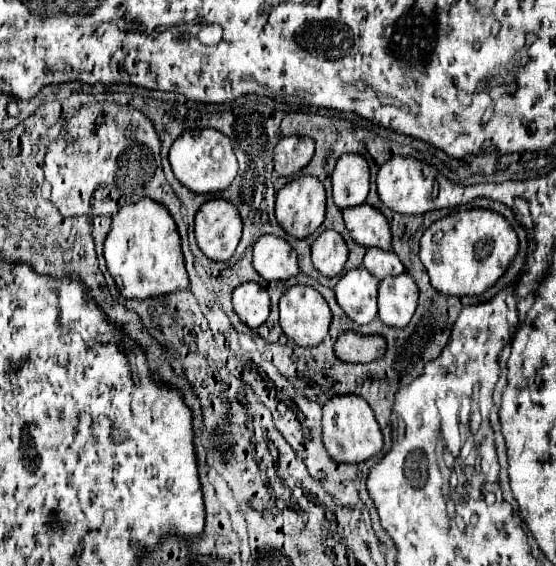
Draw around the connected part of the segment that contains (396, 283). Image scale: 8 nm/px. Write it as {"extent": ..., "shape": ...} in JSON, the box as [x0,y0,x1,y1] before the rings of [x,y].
{"extent":[379,273,419,327],"shape":[[[407,273],[379,283],[379,319],[389,327],[405,327],[417,307],[419,289]]]}

